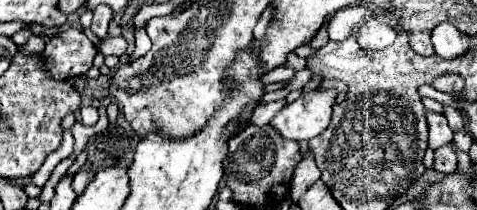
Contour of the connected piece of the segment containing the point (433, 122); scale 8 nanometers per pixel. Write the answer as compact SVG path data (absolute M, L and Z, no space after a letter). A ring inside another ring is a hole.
M426 110L426 122L428 122L428 130L430 130L430 140L428 140L428 146L430 146L430 148L436 150L438 146L450 144L450 140L452 140L452 130L450 130L444 114Z

